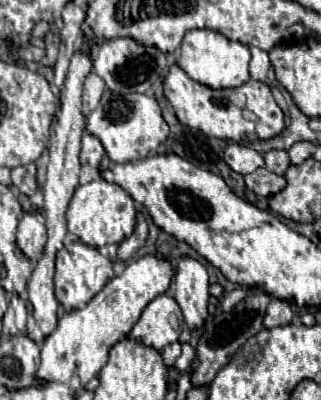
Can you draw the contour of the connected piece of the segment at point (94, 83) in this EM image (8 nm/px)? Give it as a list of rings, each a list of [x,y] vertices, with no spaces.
[[[92,71],[84,81],[84,93],[82,93],[82,113],[84,115],[90,115],[90,111],[94,111],[104,89],[106,89],[106,83]]]

